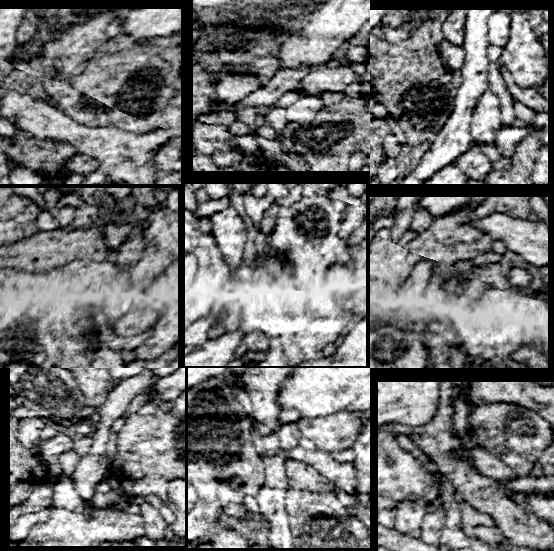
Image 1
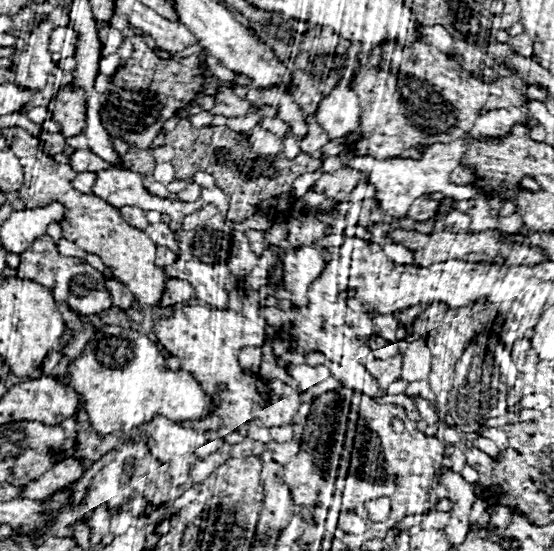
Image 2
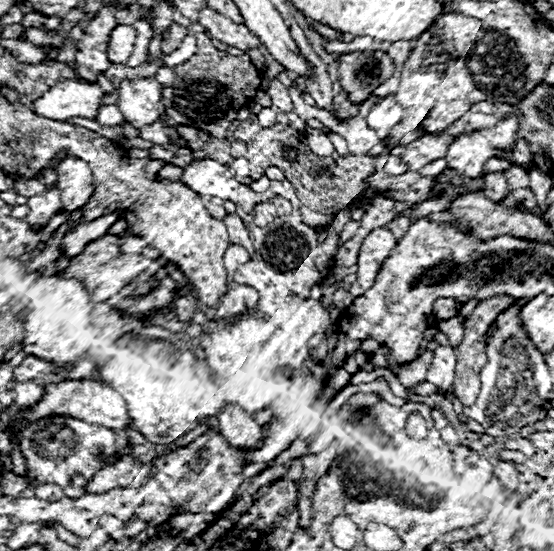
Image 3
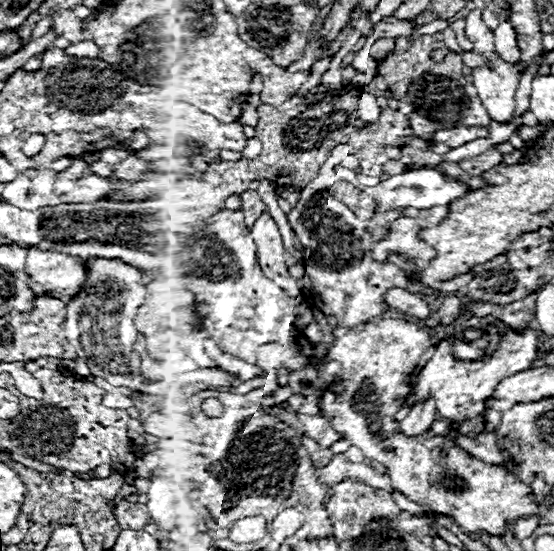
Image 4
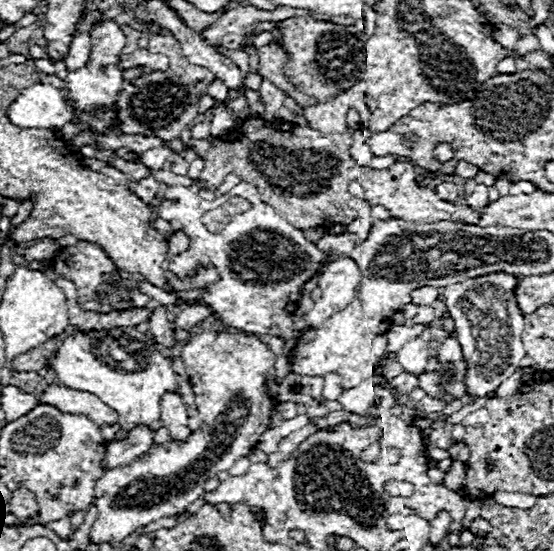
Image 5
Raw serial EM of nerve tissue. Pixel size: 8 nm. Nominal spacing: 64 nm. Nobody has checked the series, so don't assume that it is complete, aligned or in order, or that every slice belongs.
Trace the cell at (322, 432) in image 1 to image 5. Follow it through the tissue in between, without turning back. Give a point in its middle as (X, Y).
(174, 413)

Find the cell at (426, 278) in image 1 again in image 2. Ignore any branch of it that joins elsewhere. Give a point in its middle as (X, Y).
(121, 297)

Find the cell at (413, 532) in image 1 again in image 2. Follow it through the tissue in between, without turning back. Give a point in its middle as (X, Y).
(137, 505)

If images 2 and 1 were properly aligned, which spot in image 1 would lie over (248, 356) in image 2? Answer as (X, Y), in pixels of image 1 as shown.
(257, 343)

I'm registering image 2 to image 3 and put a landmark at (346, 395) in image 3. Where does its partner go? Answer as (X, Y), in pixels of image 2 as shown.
(324, 393)

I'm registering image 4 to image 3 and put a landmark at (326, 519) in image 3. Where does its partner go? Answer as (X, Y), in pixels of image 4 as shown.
(303, 511)

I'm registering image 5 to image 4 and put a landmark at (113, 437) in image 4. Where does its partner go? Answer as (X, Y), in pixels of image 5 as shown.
(487, 458)

